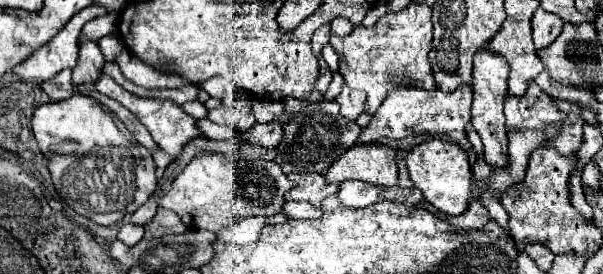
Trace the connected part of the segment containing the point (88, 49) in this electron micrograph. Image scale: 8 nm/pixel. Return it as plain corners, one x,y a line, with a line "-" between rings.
82,40
78,66
72,72
72,76
74,76
72,84
92,84
102,66
104,66
104,56
102,56
98,44

